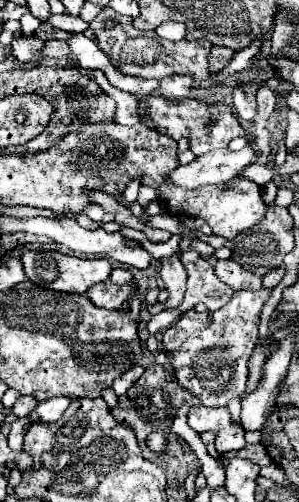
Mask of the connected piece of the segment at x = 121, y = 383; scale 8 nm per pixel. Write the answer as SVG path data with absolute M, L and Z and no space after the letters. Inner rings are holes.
M135 365L135 367L131 367L129 371L125 371L125 375L121 375L121 377L117 377L115 381L113 381L113 391L121 397L139 377L141 377L141 373L143 373L145 369L143 367L139 367L139 365Z

